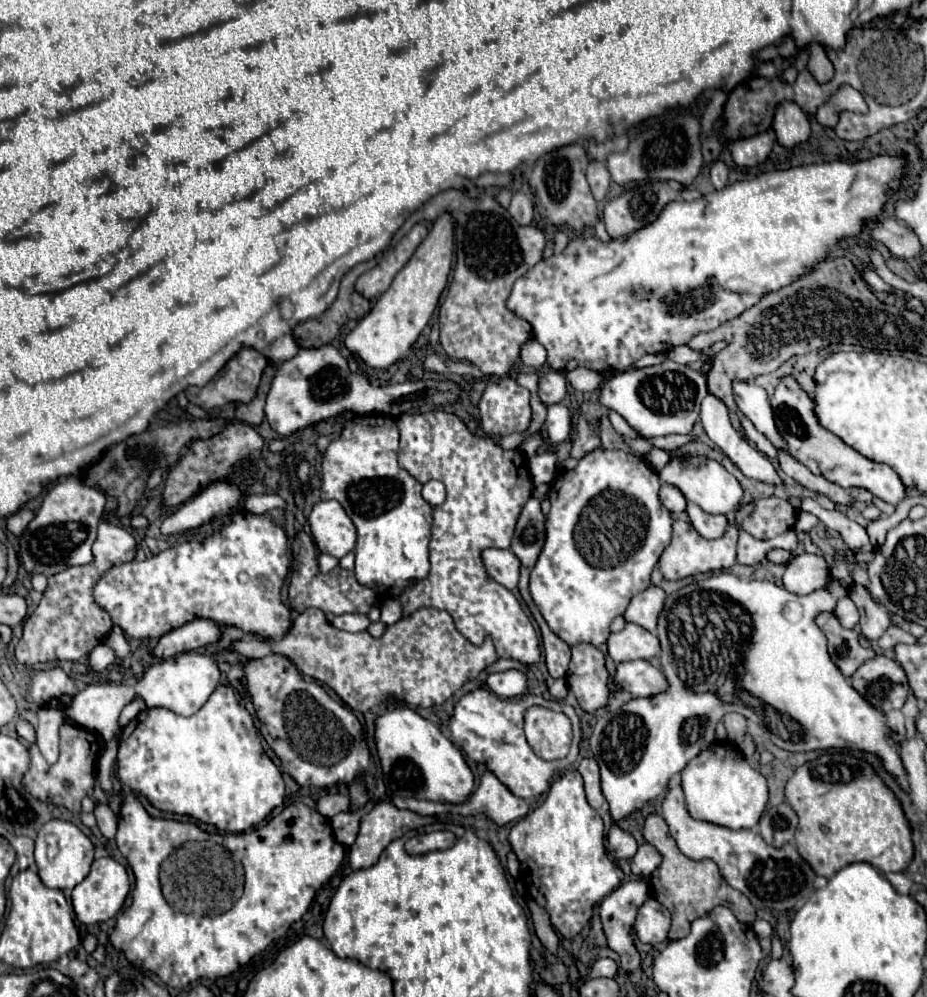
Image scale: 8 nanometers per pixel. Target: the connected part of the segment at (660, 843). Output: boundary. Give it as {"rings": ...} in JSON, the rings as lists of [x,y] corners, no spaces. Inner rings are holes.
{"rings":[[[651,813],[645,817],[643,837],[663,857],[661,865],[651,875],[651,889],[653,889],[653,897],[673,913],[673,925],[669,931],[669,939],[685,937],[689,933],[691,921],[697,917],[705,917],[717,905],[729,907],[735,913],[735,917],[739,917],[739,921],[743,921],[747,925],[751,925],[757,919],[757,911],[751,905],[751,901],[747,901],[747,897],[743,897],[743,893],[739,893],[737,889],[729,889],[729,885],[723,881],[715,861],[711,861],[711,859],[693,861],[679,851],[679,847],[677,847],[675,839],[671,837],[669,827],[667,827],[661,813]]]}

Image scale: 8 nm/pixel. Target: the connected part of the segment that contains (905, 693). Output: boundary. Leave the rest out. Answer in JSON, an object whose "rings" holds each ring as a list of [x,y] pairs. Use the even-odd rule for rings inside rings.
{"rings":[[[885,655],[867,659],[851,677],[853,689],[875,709],[887,713],[901,709],[911,695],[911,687],[903,667]]]}

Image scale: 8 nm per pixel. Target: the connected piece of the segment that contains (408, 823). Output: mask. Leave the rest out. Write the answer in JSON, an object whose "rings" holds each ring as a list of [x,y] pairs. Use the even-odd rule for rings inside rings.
{"rings":[[[389,801],[377,803],[369,813],[361,817],[361,829],[355,843],[349,849],[349,865],[353,869],[365,869],[377,863],[381,851],[393,841],[403,837],[409,829],[419,827],[423,817],[413,811],[397,809]]]}

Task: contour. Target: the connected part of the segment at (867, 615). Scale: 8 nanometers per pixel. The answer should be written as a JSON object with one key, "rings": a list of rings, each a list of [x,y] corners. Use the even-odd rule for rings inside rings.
{"rings":[[[851,585],[849,597],[859,607],[859,613],[861,613],[861,633],[867,639],[879,639],[891,625],[889,613],[883,607],[879,607],[871,599],[869,591],[865,587],[861,587],[861,585]]]}

